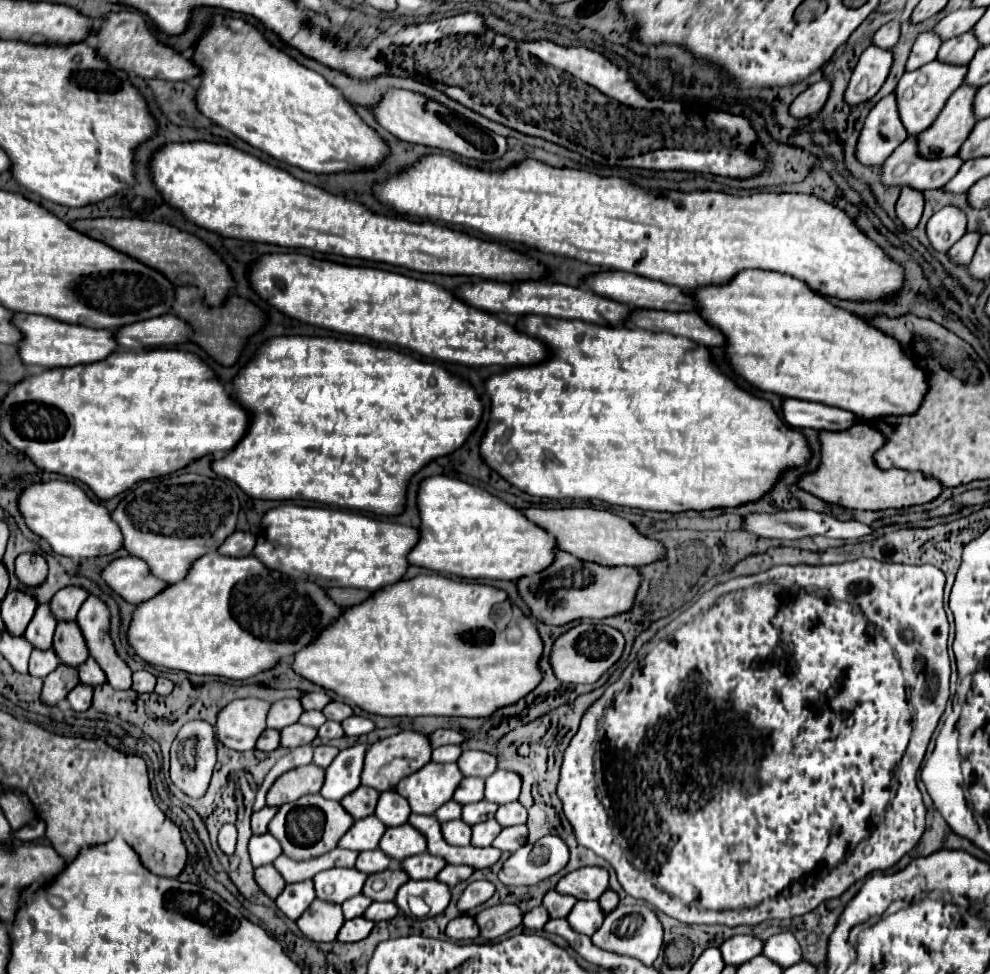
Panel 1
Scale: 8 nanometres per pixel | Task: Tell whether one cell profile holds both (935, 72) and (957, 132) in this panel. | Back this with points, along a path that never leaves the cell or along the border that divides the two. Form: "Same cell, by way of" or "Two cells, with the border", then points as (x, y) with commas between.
Two cells, with the border (927, 129), (931, 127), (931, 124), (934, 124), (939, 112), (942, 112), (949, 96), (956, 92), (957, 88), (960, 88), (963, 84)

